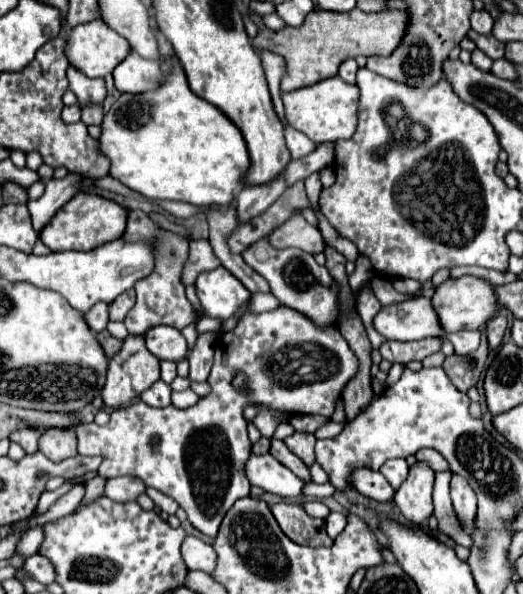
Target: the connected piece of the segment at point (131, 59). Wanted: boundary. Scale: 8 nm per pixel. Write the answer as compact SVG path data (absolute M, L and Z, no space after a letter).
M135 50L113 70L115 86L119 92L139 94L157 88L161 82L159 62L141 58Z

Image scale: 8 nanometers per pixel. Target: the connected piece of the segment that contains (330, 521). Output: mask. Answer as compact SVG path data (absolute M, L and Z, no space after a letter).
M330 512L325 522L327 534L329 534L329 537L332 539L335 539L347 524L346 516L339 512Z

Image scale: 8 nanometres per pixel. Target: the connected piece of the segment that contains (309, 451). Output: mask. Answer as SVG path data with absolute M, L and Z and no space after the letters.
M297 432L289 438L285 438L283 442L287 444L287 448L297 454L307 466L311 466L315 462L315 454L313 454L313 448L315 448L315 436L313 434L303 434L303 432Z

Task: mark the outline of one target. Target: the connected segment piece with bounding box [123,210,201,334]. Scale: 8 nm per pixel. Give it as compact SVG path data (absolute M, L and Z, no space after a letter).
M129 210L127 228L125 228L123 238L125 238L125 242L151 240L151 254L155 260L153 272L135 284L137 300L135 300L135 306L129 310L129 314L125 316L125 326L127 326L129 334L145 334L145 330L149 330L151 326L159 326L159 324L167 324L177 330L183 330L185 326L193 324L195 318L199 318L201 314L197 314L193 304L187 300L185 286L181 282L181 272L183 272L183 266L189 256L189 238L183 234L159 228L141 210Z

